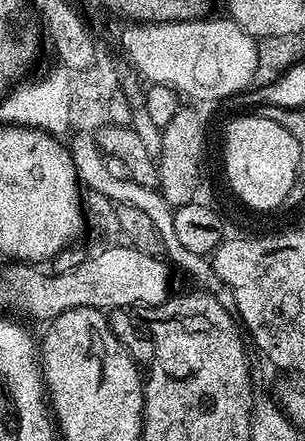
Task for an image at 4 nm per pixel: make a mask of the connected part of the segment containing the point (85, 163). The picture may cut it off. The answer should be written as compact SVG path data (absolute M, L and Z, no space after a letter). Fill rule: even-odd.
M92 130L77 132L72 141L69 141L71 158L74 160L74 169L78 173L80 184L87 189L95 190L105 195L110 201L118 204L138 207L141 211L149 216L154 222L157 231L163 243L163 250L170 264L176 269L191 275L192 279L198 284L198 288L210 294L217 299L217 303L229 314L236 314L236 299L226 283L217 275L216 269L211 265L210 258L201 254L192 254L187 251L185 246L179 242L175 235L174 210L156 188L136 183L131 178L117 178L112 176L107 170L105 157L99 150L99 145L95 141Z

